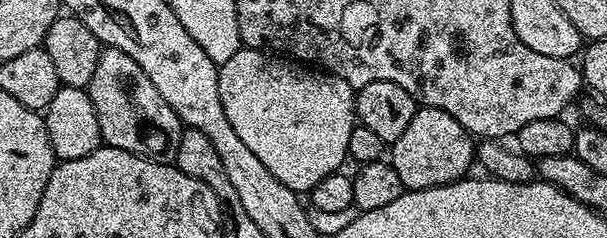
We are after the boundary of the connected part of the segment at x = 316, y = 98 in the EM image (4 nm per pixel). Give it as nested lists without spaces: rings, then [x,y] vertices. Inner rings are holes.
[[[243,47],[242,50],[232,53],[232,57],[228,57],[228,61],[220,64],[218,88],[220,89],[220,105],[224,105],[224,113],[232,125],[232,129],[236,129],[236,137],[240,137],[240,141],[244,141],[244,145],[248,145],[248,149],[252,149],[252,153],[256,153],[256,157],[260,157],[260,161],[272,173],[272,177],[276,177],[276,181],[284,181],[284,185],[288,185],[288,189],[308,193],[313,187],[320,185],[320,181],[343,170],[342,162],[347,162],[348,159],[348,137],[352,137],[352,129],[356,125],[354,114],[356,91],[355,88],[348,85],[348,81],[321,69],[311,69],[309,66],[299,65],[297,62],[287,61],[282,57],[275,57],[265,51],[256,51],[253,47]]]

